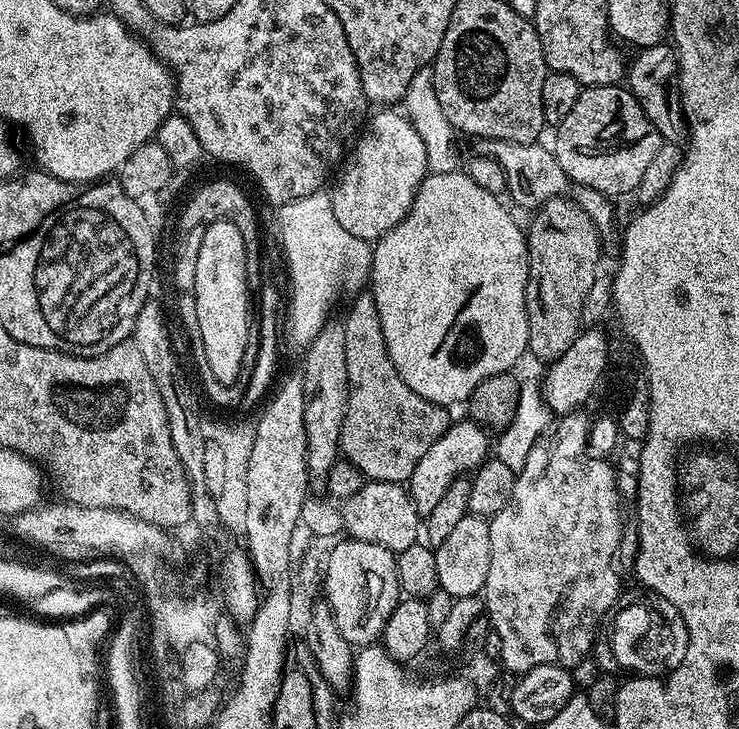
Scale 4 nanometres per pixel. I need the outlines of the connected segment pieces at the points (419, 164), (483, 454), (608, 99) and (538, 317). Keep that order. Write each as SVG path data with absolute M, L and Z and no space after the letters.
M384 108L377 112L380 113L369 117L349 149L339 169L338 182L330 194L334 218L341 223L342 230L365 242L379 240L405 217L429 171L424 142L408 118L403 113L396 113L392 108Z
M471 418L463 419L457 424L456 421L449 423L442 438L438 438L438 442L434 442L434 446L430 446L430 450L426 450L426 454L419 460L418 466L414 466L414 474L410 474L410 478L406 481L410 498L422 518L427 518L430 510L434 510L434 506L438 506L438 501L446 495L446 490L450 490L450 486L455 480L461 479L462 474L475 473L476 469L489 459L489 429Z
M598 84L588 86L581 91L578 103L572 107L570 114L555 125L556 144L554 151L558 158L558 166L568 175L573 185L590 190L598 190L609 198L635 193L642 182L642 174L650 167L654 154L658 154L662 143L660 132L646 118L642 106L632 97L627 87L620 84Z
M567 195L540 205L533 216L536 217L532 225L526 228L528 352L543 362L551 362L562 358L581 334L583 302L594 283L594 270L602 255L602 237L594 222L590 222L590 214Z

